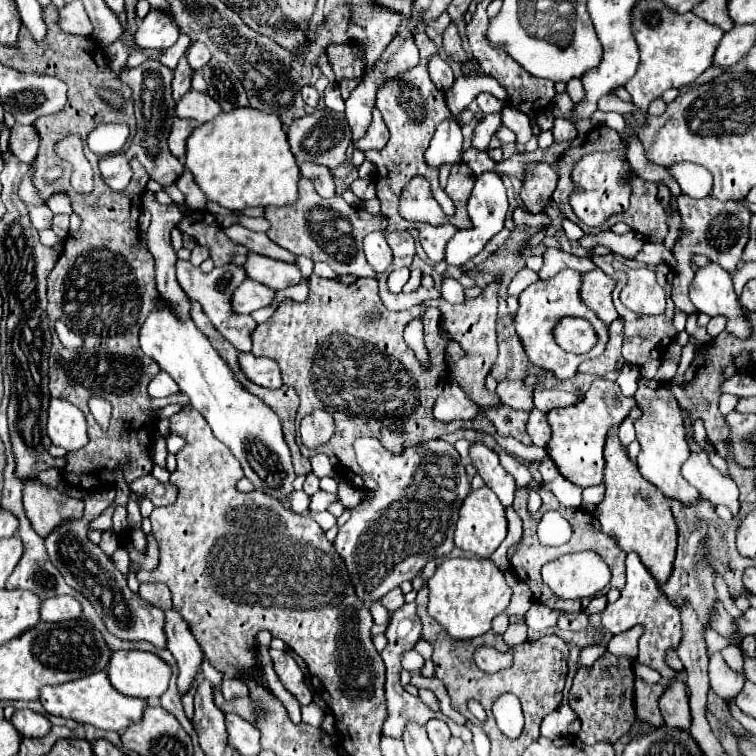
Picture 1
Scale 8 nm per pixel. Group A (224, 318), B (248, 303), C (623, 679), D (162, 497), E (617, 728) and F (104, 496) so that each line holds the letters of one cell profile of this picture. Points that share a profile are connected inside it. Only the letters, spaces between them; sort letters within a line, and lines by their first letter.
A
B
C E
D
F

